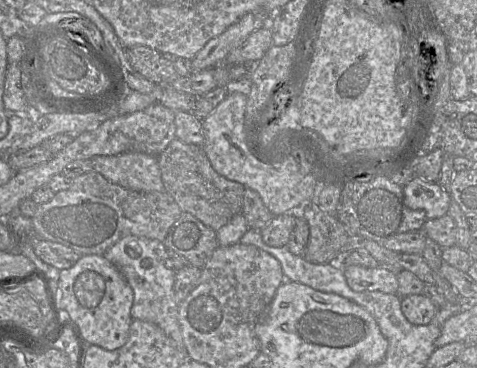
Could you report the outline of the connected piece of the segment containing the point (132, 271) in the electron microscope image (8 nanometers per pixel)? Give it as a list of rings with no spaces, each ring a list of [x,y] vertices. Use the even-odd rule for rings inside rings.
[[[127,236],[110,247],[104,257],[114,264],[124,276],[134,293],[132,319],[148,321],[159,326],[179,348],[184,348],[178,321],[179,304],[174,292],[176,271],[169,266],[164,243],[145,237]]]

